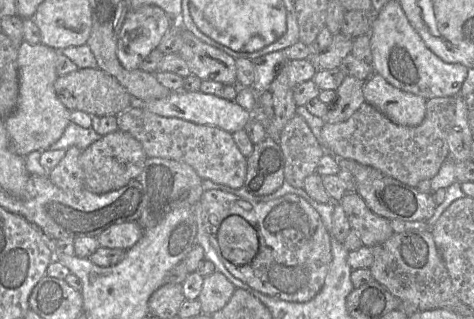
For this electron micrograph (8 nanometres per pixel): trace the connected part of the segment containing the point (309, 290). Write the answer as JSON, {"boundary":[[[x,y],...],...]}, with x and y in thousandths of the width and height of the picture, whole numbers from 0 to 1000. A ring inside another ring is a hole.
{"boundary":[[[445,592],[428,602],[422,630],[439,752],[489,865],[559,925],[610,947],[648,947],[677,909],[700,818],[698,734],[673,668],[641,621],[612,605],[559,633],[542,624],[519,630],[496,608]],[[485,674],[515,683],[544,740],[542,793],[513,834],[475,812],[462,774],[460,718]]]}

